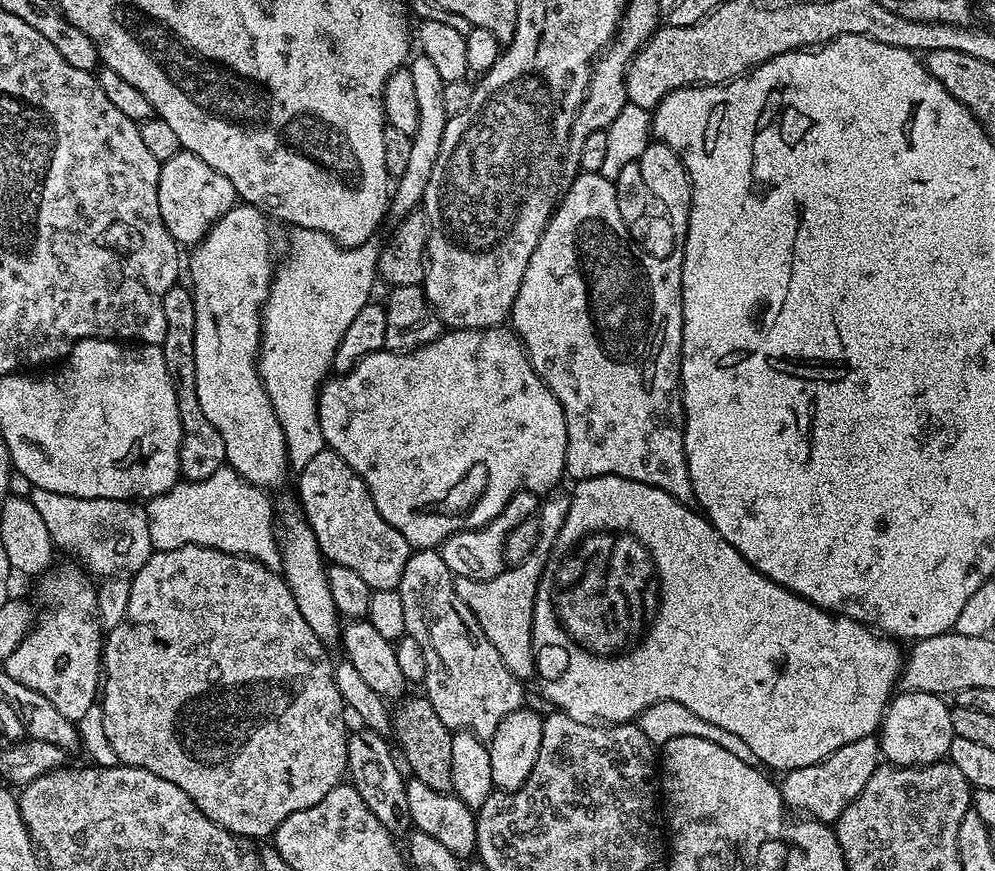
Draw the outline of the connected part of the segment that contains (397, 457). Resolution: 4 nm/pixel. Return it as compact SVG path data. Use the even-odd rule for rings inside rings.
M511 327L499 328L457 328L445 331L437 340L423 344L412 352L389 352L381 350L362 358L349 372L325 379L320 385L320 397L316 399L318 418L322 426L322 438L331 451L337 452L366 482L366 490L370 490L370 498L374 498L374 506L378 506L378 514L406 538L406 542L414 549L436 548L444 543L445 538L455 532L475 532L486 526L495 516L502 514L506 502L516 492L534 492L547 494L561 487L560 479L565 479L564 463L566 462L566 418L558 398L542 382L542 378L528 361L524 353L524 343Z

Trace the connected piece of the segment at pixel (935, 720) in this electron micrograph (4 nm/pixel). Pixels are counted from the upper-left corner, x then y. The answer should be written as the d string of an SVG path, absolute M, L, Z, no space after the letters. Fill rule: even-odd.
M903 692L893 695L880 721L878 739L880 755L887 763L898 764L901 768L915 768L922 764L937 764L947 757L952 741L952 708L944 705L939 695L924 692Z

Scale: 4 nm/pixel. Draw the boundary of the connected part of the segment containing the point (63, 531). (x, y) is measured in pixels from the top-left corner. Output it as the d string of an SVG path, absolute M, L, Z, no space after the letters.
M33 488L30 497L34 510L46 522L53 545L76 552L75 559L97 577L131 574L139 570L153 554L150 526L146 522L144 504L114 498L74 498Z

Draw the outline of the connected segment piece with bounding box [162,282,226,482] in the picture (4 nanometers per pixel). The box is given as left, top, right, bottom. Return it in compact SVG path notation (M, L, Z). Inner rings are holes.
M183 283L173 284L170 290L166 290L166 298L162 302L162 314L166 314L166 338L162 345L164 357L166 358L166 370L170 370L172 385L176 389L179 398L180 425L184 436L180 440L180 475L185 481L208 480L210 474L217 472L219 468L225 467L226 446L222 446L222 434L210 426L210 418L202 410L198 402L198 390L196 389L196 367L194 366L194 298L191 287L182 286Z

